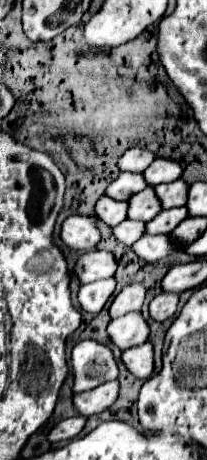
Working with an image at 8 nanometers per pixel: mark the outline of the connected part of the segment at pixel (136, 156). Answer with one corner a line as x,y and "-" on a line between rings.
131,147
131,149
127,149
127,151
123,153
123,157
119,159
119,169
121,169
121,171
141,173
141,171
145,171
145,169
153,163
155,157
157,157
157,155
155,155
153,151
149,151
149,149

